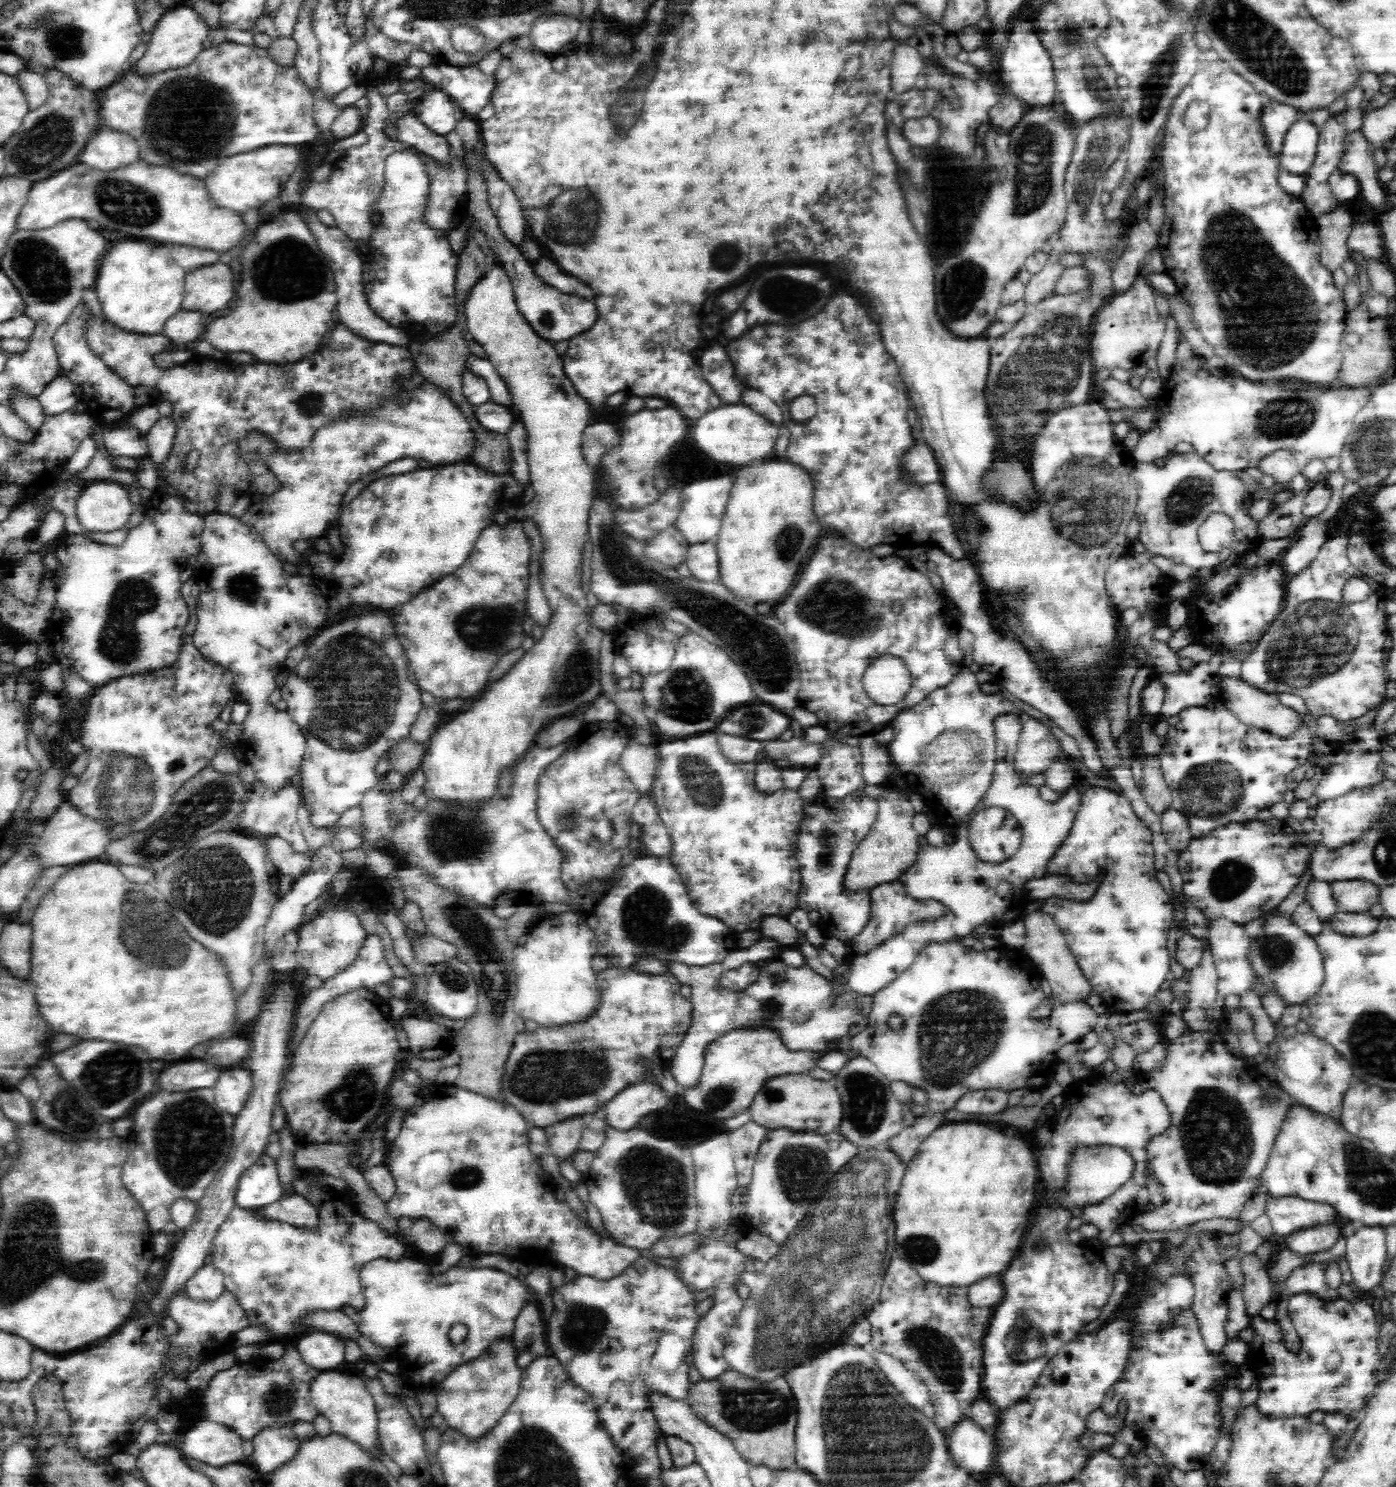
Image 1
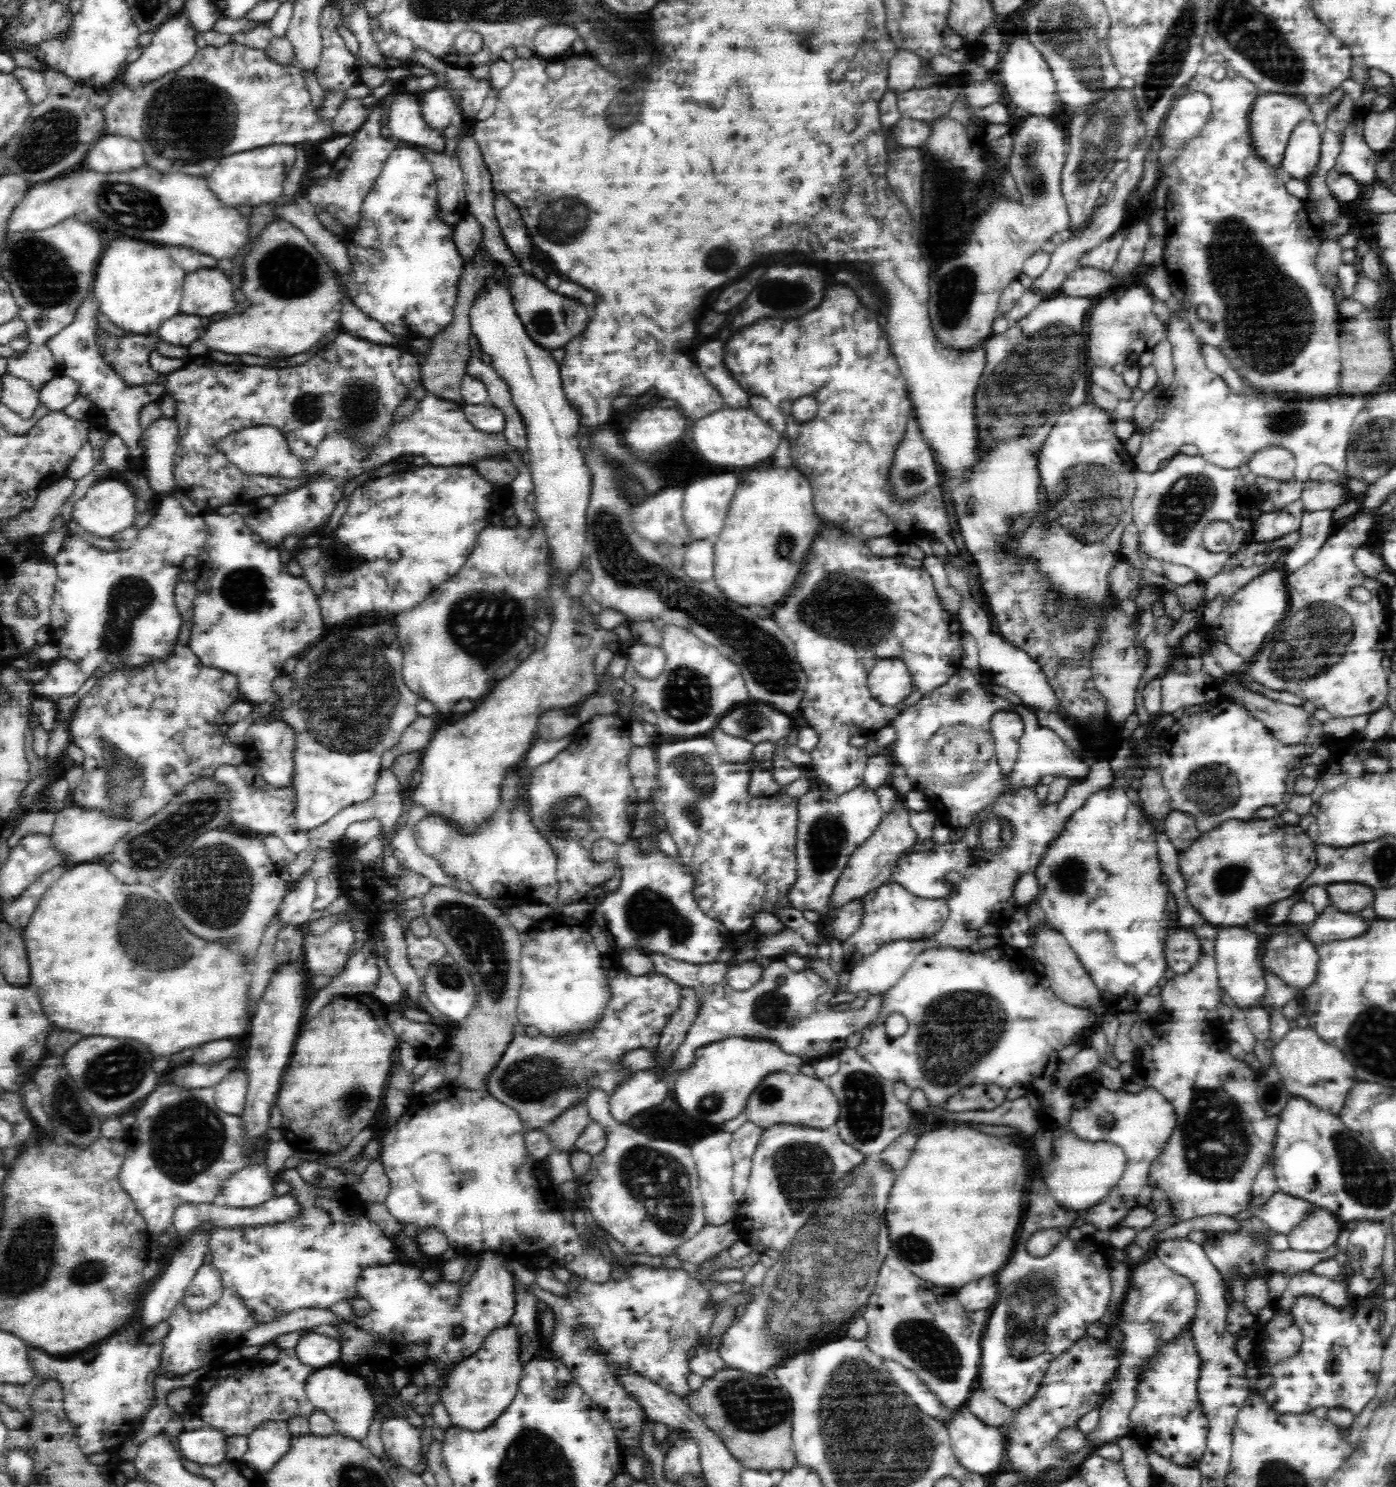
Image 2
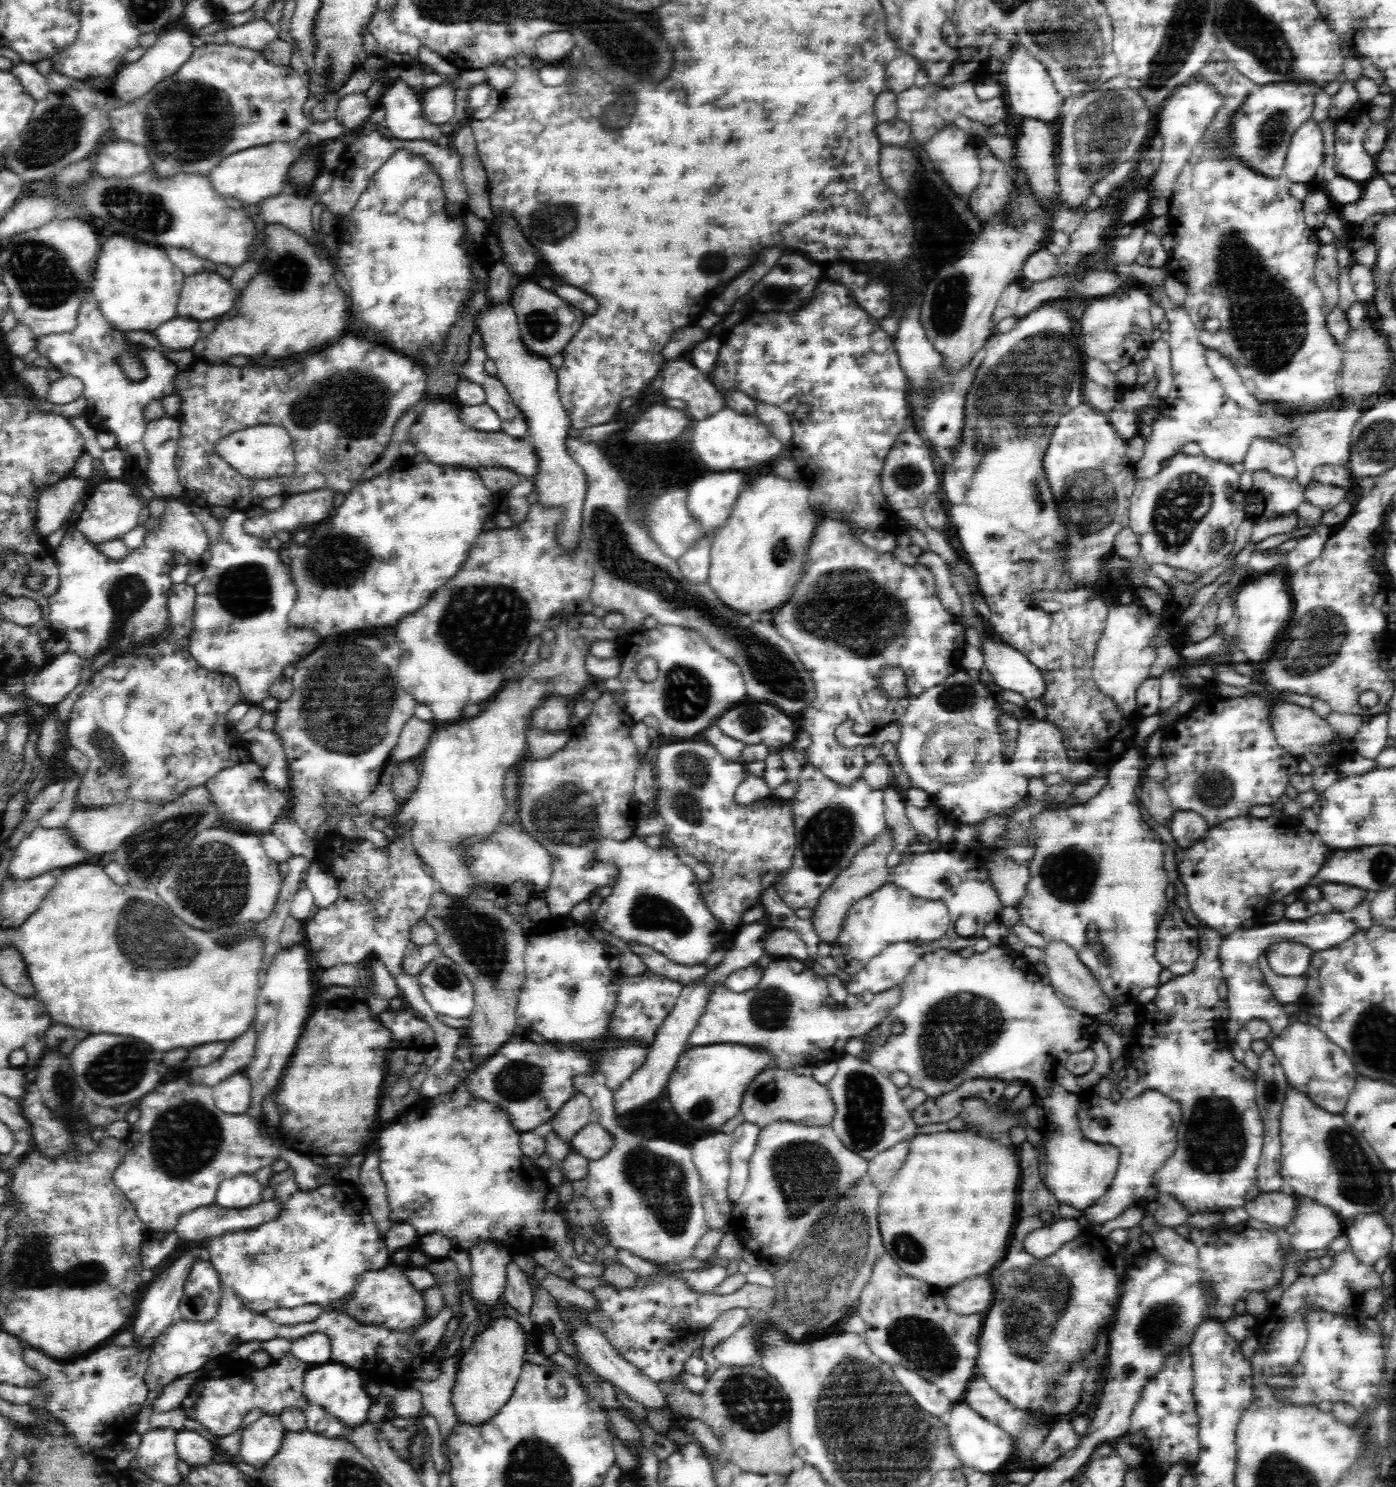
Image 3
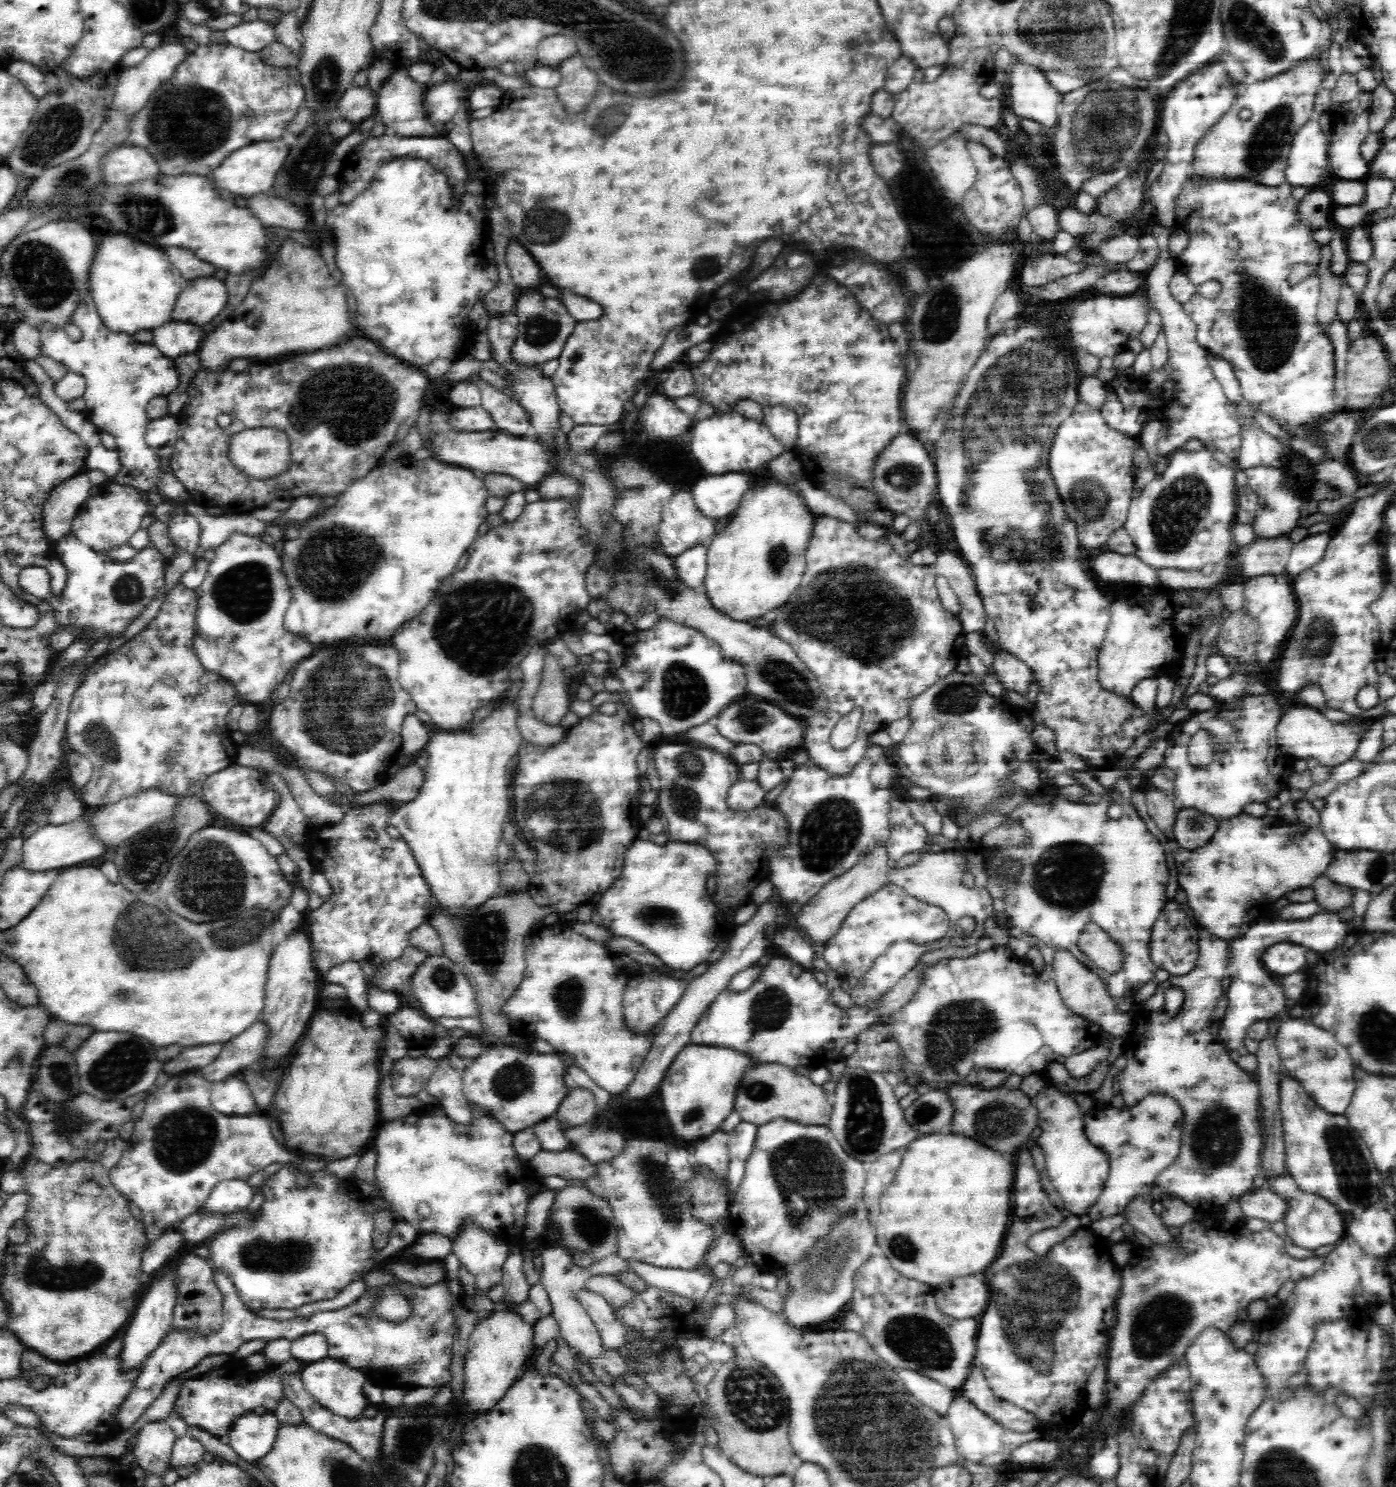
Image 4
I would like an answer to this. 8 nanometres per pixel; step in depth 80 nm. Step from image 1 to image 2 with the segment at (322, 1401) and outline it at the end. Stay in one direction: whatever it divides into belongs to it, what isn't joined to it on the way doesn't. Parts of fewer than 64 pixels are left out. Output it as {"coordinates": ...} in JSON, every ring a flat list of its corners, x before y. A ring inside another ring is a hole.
{"coordinates":[[341,1364,314,1369,306,1378,304,1390,314,1408,325,1412,335,1424,336,1432,347,1438,362,1441,366,1438,368,1426,372,1424,374,1412,374,1395,370,1383,363,1373,356,1373]]}

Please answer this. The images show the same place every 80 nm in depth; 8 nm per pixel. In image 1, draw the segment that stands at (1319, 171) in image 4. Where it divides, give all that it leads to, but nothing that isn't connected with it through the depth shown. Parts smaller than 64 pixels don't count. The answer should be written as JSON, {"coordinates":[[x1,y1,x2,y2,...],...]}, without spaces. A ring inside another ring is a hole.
{"coordinates":[[1309,117,1294,122,1283,142,1279,158,1282,169,1305,176,1316,158,1319,133]]}

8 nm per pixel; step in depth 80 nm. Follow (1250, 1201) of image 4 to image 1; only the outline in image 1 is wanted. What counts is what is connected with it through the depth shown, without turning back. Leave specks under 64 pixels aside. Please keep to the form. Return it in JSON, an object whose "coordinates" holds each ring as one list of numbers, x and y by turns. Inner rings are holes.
{"coordinates":[[1298,1196,1270,1197,1264,1214,1270,1219,1274,1235,1288,1237,1292,1232,1315,1225,1340,1223,1330,1204,1320,1204]]}

